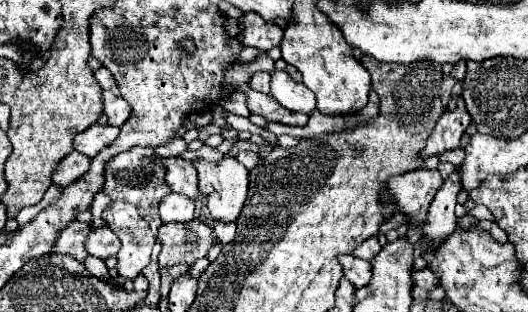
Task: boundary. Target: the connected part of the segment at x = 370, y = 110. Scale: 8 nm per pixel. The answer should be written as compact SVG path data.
M371 89L369 92L369 101L364 108L364 114L357 114L357 117L355 119L357 119L358 123L363 123L364 119L365 124L369 121L368 119L373 119L377 117L378 114L379 114L379 98L375 91Z

